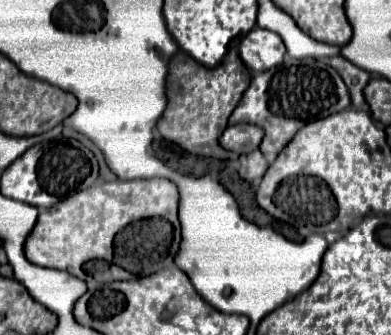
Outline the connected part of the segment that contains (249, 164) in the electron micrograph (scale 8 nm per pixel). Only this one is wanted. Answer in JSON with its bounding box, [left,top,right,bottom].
[240,151,268,181]

